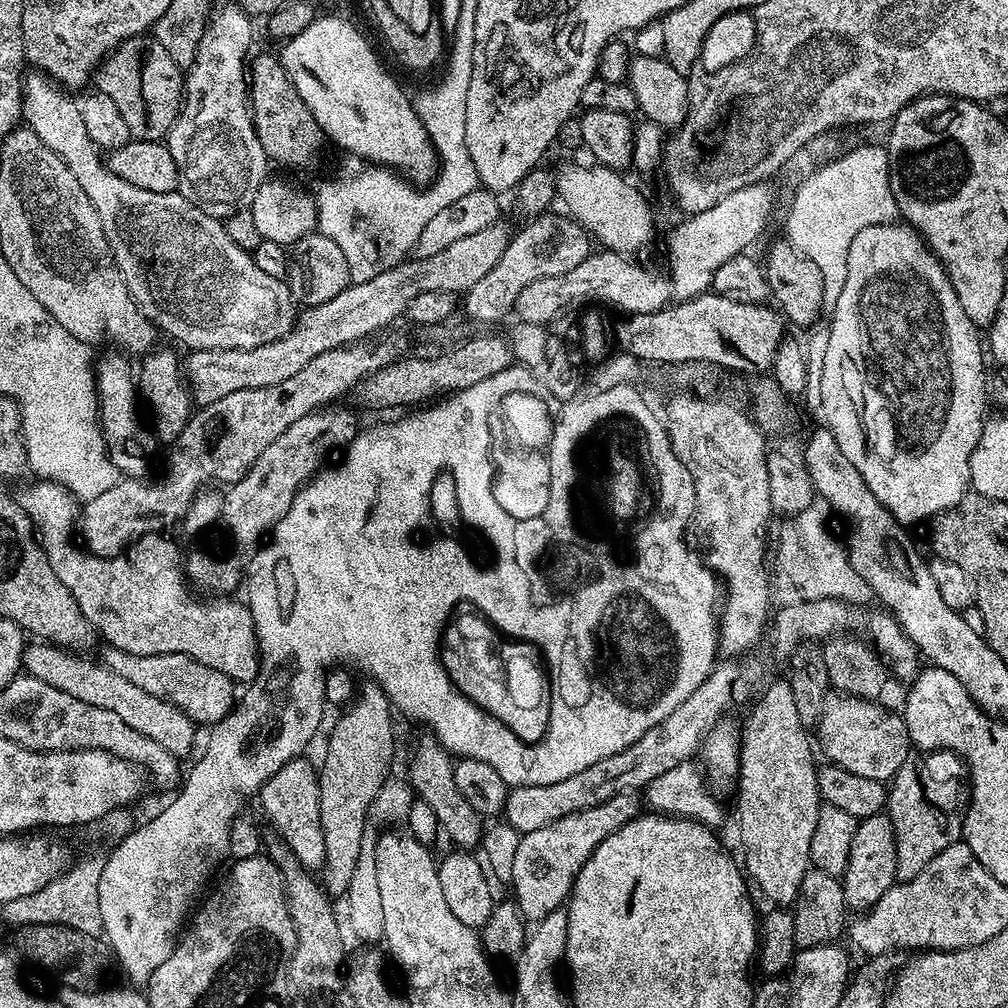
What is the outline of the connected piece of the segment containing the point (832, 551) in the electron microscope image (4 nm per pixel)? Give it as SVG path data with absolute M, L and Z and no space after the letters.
M815 495L806 508L799 513L785 517L781 521L783 523L778 530L774 566L772 565L772 577L770 580L772 589L771 601L777 607L800 604L802 601L842 600L850 606L873 601L874 594L870 590L870 584L850 564L845 545L841 541L839 543L828 530L826 522L832 515L832 507L826 501L826 498Z

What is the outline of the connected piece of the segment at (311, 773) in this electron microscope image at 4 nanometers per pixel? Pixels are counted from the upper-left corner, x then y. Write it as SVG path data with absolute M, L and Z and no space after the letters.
M297 758L292 760L278 774L274 774L258 793L258 801L264 807L264 812L268 815L270 823L276 827L276 832L282 843L292 851L292 856L300 867L307 868L309 872L316 874L321 871L326 862L326 842L322 838L322 822L320 821L320 778L317 765L311 764L308 758Z

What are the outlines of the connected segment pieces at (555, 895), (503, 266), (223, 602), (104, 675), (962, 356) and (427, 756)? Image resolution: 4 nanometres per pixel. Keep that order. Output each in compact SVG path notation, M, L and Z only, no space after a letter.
M623 792L590 810L566 814L566 818L542 826L542 830L530 830L521 835L515 851L510 888L516 891L514 901L525 921L539 922L567 901L582 866L586 866L599 844L610 838L614 830L622 830L626 822L641 815L642 800L638 797L636 792Z
M545 214L529 219L520 233L513 235L498 266L486 274L478 282L474 282L472 289L462 300L462 308L468 311L472 320L480 324L492 324L503 318L507 312L511 313L516 307L518 294L530 286L530 282L538 282L540 278L554 278L574 270L578 262L582 262L590 254L590 236L571 216L561 214L552 216Z
M37 479L34 480L34 483L24 487L19 493L17 492L16 499L32 520L35 535L38 537L41 547L44 548L46 558L49 559L50 566L54 568L54 572L57 574L59 581L73 595L74 601L78 604L78 609L85 615L85 618L92 624L96 632L103 639L104 636L108 639L107 643L111 647L117 648L118 650L126 650L126 654L134 654L135 656L145 656L146 654L186 654L187 656L193 656L200 664L205 664L214 670L218 670L222 674L226 674L233 682L240 682L240 680L244 680L243 682L251 682L255 680L257 674L260 672L260 643L256 637L256 627L254 626L252 611L248 609L247 603L240 601L239 604L238 601L232 600L236 598L204 598L208 600L199 600L195 596L197 593L193 591L189 581L186 579L186 573L182 567L182 552L180 556L180 548L174 541L167 540L164 534L160 532L147 532L146 535L140 536L134 543L128 545L126 551L121 555L115 556L114 558L93 556L91 552L82 550L81 545L74 539L74 529L78 524L78 501L61 484L54 484L51 480Z
M32 643L25 647L22 661L23 671L27 675L70 694L70 698L78 698L78 702L99 706L102 710L111 710L118 714L118 718L122 718L122 722L126 722L126 726L138 730L138 734L146 734L146 738L158 742L158 746L162 746L162 750L166 750L171 756L184 758L191 750L198 728L186 713L178 710L178 706L162 698L154 698L154 694L146 694L146 690L134 686L134 682L127 678L122 678L122 674L114 674L114 670L110 670L102 662L91 664L88 660L82 660L81 655L69 654L54 643Z
M907 222L866 226L866 230L860 230L858 234L854 236L854 242L850 242L850 250L846 258L846 286L842 286L842 294L838 294L838 302L831 305L830 312L832 312L832 324L830 323L830 342L826 346L826 356L832 356L832 360L844 360L844 364L860 364L860 388L856 388L856 392L860 392L860 396L868 396L868 404L864 404L864 428L868 428L868 436L884 436L884 440L912 440L912 436L916 436L916 452L912 452L912 456L916 456L916 464L912 464L912 472L916 472L916 480L908 480L908 476L896 476L896 464L888 464L888 456L892 456L892 460L896 460L896 452L884 452L884 456L872 456L872 460L868 460L868 477L865 478L865 482L868 483L868 489L874 494L874 498L878 498L878 502L882 504L884 509L886 509L898 523L905 526L916 524L919 520L925 520L925 522L931 521L933 518L939 516L941 512L947 512L948 509L955 508L956 504L962 502L962 498L969 495L970 492L970 485L972 483L970 458L972 457L972 451L978 446L978 438L984 429L984 422L986 419L984 407L990 404L990 384L986 379L986 372L984 376L984 356L986 360L986 348L982 343L981 333L978 331L976 325L970 322L970 318L966 318L966 310L962 310L961 304L958 303L958 294L954 294L954 286L950 282L948 275L944 273L944 268L940 264L940 259L928 249L928 245L924 243L923 236Z
M423 735L416 740L416 749L412 752L412 761L408 764L407 783L414 789L415 795L423 803L428 804L430 810L434 810L443 835L448 835L456 843L454 845L457 849L475 849L484 838L486 824L483 822L485 821L463 796L462 790L458 788L458 783L455 782L453 757L436 741L435 736Z

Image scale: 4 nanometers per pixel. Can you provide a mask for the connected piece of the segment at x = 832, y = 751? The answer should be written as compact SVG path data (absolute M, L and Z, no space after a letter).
M829 694L814 729L819 751L820 748L824 751L823 759L837 764L842 770L850 770L850 774L859 774L861 778L891 781L898 766L910 758L910 741L903 715L899 711L891 712L882 705L857 696Z

